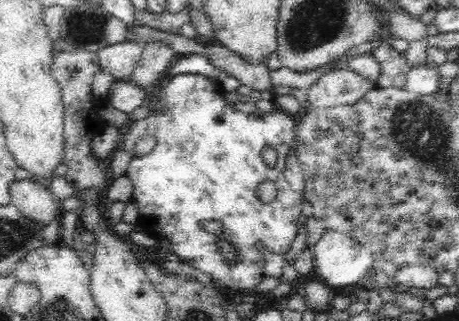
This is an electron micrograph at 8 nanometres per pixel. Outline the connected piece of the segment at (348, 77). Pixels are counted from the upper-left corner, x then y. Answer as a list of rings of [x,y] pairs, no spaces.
[[[349,68],[327,71],[308,89],[307,102],[312,108],[353,104],[363,98],[367,92],[376,88],[375,80],[367,80],[361,74]]]

